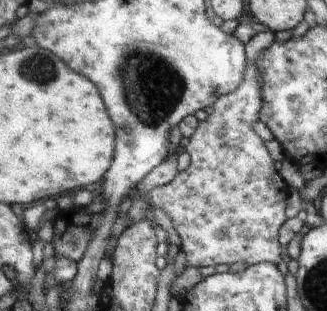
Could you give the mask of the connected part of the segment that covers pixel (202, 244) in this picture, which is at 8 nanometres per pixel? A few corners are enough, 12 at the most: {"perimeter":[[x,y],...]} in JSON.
{"perimeter":[[268,29],[147,196],[185,267],[288,261],[289,186],[257,135]]}

